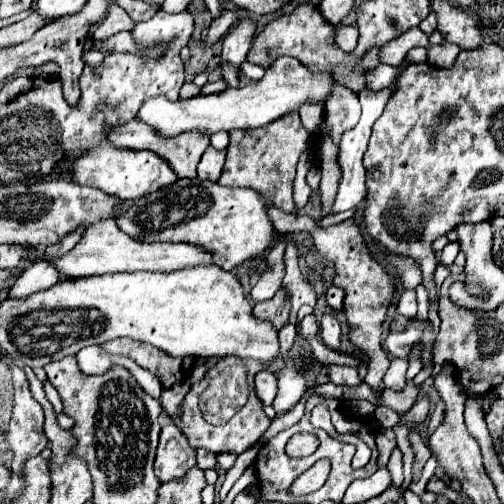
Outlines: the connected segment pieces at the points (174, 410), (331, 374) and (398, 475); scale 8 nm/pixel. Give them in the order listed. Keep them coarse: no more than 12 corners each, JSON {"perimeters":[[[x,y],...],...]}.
{"perimeters":[[[188,382],[164,390],[160,402],[170,416],[178,414]],[[328,365],[329,381],[335,385],[361,383],[358,370]],[[395,448],[387,468],[392,486],[400,489],[403,482],[402,453]]]}

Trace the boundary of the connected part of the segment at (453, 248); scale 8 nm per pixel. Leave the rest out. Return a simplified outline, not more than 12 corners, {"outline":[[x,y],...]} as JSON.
{"outline":[[450,242],[442,254],[440,264],[450,266],[460,252],[458,242]]}

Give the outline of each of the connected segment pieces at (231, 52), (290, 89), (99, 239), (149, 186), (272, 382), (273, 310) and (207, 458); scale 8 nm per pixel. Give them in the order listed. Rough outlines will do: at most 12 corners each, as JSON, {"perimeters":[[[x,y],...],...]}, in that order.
{"perimeters":[[[242,16],[222,40],[220,58],[240,66],[256,22]],[[290,56],[262,80],[138,112],[162,138],[266,126],[336,80]],[[114,218],[54,260],[60,276],[210,264],[192,244],[140,244]],[[110,142],[82,152],[72,176],[120,200],[178,180],[158,154]],[[270,370],[256,376],[256,394],[264,406],[276,396],[276,376]],[[284,288],[268,302],[254,306],[258,320],[274,328],[288,324],[290,302]],[[198,448],[198,468],[216,468],[216,454]]]}

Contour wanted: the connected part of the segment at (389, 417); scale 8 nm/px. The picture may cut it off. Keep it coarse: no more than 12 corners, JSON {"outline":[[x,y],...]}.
{"outline":[[378,406],[375,418],[383,428],[392,428],[399,422],[399,414],[391,408]]}

